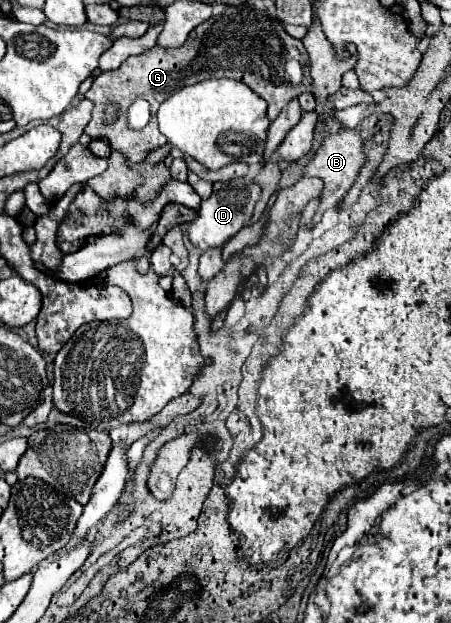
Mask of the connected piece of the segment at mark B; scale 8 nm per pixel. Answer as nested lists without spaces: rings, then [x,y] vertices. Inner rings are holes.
[[[354,129],[338,131],[338,133],[324,139],[320,149],[314,153],[314,159],[308,161],[308,165],[302,169],[302,177],[318,177],[318,179],[324,181],[324,189],[322,189],[322,195],[320,195],[320,215],[316,215],[316,219],[312,221],[314,227],[320,223],[322,213],[326,209],[334,207],[344,197],[344,193],[352,187],[352,183],[358,175],[358,169],[364,165],[364,161],[366,161],[364,141],[360,139],[360,135]]]

